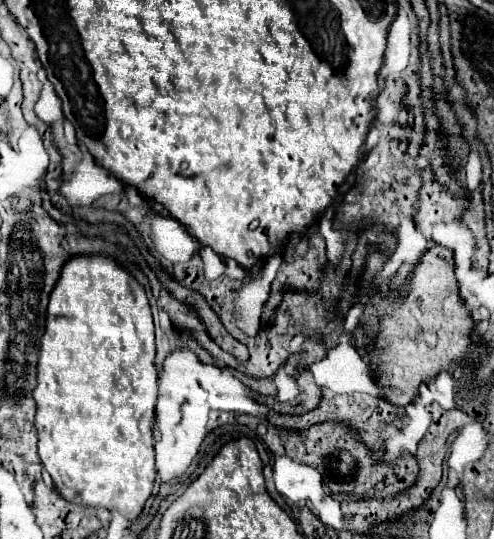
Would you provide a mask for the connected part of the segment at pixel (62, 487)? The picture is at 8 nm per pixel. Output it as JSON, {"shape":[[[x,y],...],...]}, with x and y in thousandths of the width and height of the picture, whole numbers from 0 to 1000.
{"shape":[[[160,475],[144,479],[123,505],[123,516],[103,542],[99,571],[95,571],[95,609],[83,627],[83,653],[79,653],[79,679],[75,679],[75,720],[67,724],[67,738],[75,746],[71,768],[71,794],[79,801],[79,850],[107,887],[115,913],[152,935],[180,939],[180,942],[213,942],[213,946],[241,946],[261,968],[273,968],[310,913],[314,894],[314,839],[310,839],[310,776],[314,776],[314,746],[318,746],[318,686],[314,686],[314,616],[310,616],[310,590],[302,575],[302,557],[294,538],[281,523],[241,497],[241,490],[225,479],[209,475]]]}

